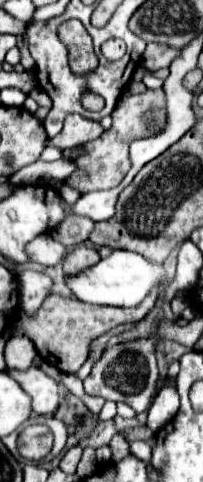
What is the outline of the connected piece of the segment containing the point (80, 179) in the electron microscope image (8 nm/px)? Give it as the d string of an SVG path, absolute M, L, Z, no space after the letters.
M147 90L139 98L121 98L117 108L113 110L113 124L107 132L103 132L97 140L83 144L85 154L77 156L75 172L67 176L67 184L77 192L101 190L101 188L115 188L121 184L123 176L129 172L129 144L139 138L149 138L159 134L167 124L167 102L163 90Z

